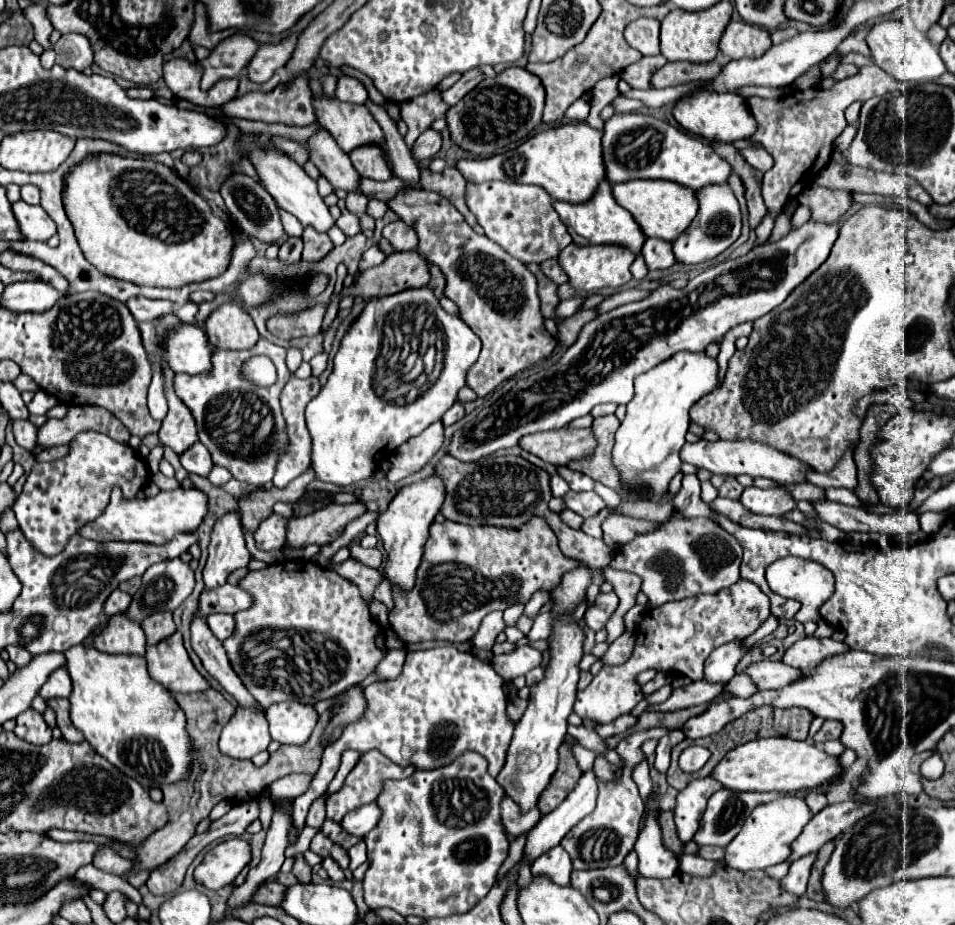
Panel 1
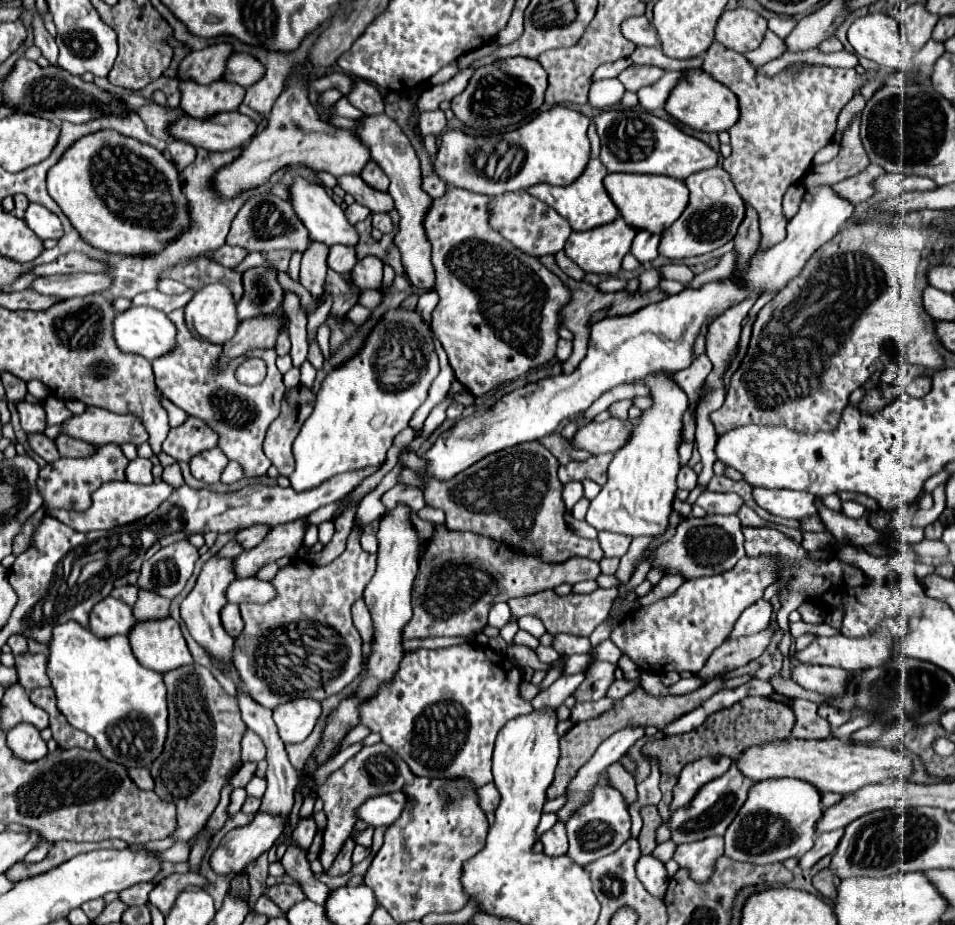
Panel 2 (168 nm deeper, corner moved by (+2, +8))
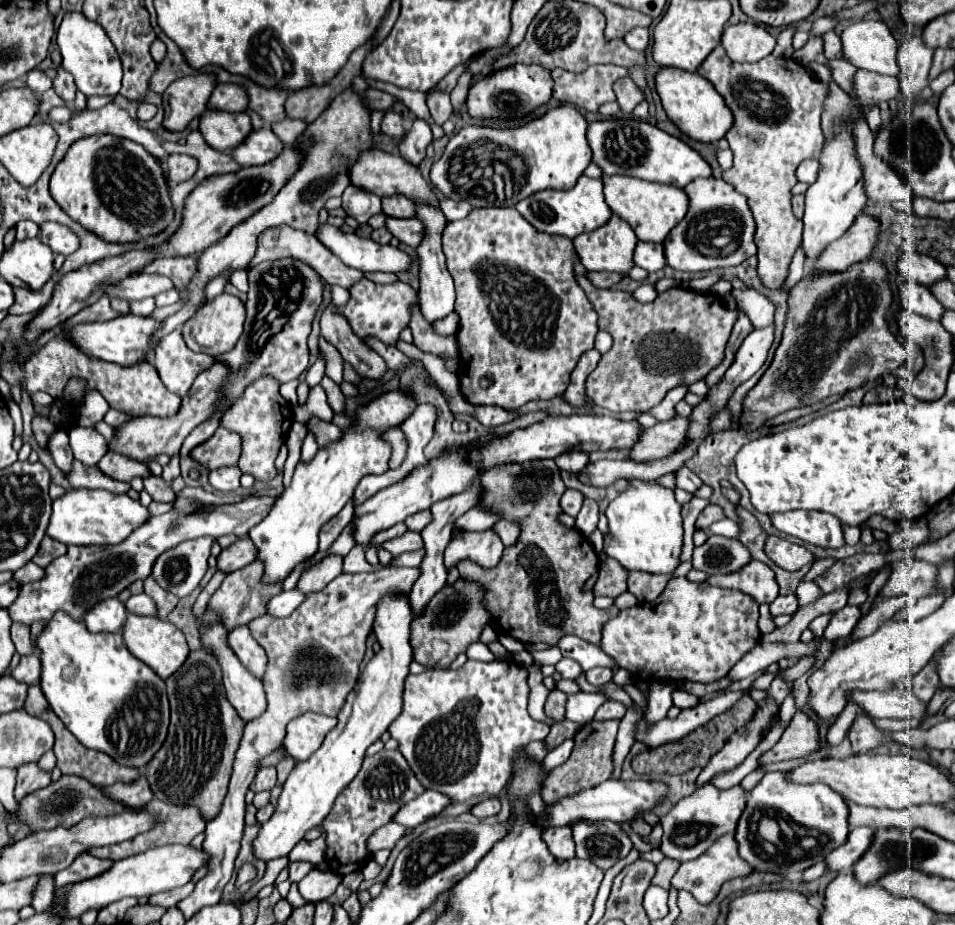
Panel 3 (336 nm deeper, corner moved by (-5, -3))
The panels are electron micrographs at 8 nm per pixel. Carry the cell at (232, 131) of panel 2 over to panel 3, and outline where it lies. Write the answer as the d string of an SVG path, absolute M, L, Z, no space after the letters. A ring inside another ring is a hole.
M256 129L250 131L250 135L228 153L236 163L248 167L248 165L262 165L272 161L282 147L284 145L270 129Z

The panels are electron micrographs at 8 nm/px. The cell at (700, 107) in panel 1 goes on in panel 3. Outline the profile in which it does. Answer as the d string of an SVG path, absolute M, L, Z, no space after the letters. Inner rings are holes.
M664 67L656 75L656 89L662 99L666 115L688 137L702 141L702 143L714 143L714 141L720 141L732 129L732 111L728 109L728 105L724 103L716 87L702 75Z

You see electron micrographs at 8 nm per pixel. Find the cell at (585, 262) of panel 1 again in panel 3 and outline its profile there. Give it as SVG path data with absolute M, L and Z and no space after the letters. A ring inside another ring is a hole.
M614 215L604 227L578 235L574 249L586 271L610 271L628 275L634 267L634 247L638 239L628 223Z

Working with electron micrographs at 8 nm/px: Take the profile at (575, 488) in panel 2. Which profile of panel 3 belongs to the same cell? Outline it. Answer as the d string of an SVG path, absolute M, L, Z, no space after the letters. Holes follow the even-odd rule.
M584 499L584 505L576 517L576 529L588 537L596 529L596 523L598 523L598 503L592 499Z

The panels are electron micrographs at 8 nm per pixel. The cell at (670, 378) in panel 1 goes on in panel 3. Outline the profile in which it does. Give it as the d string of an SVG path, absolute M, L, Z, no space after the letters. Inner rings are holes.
M628 479L626 491L622 491L606 509L608 533L604 535L604 551L608 557L616 559L622 567L630 571L648 573L672 573L678 567L678 557L682 551L682 505L674 499L674 489L662 487L658 481Z

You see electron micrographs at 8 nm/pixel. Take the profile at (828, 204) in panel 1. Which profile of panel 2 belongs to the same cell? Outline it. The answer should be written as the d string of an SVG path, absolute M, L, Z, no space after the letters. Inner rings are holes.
M869 164L863 172L851 176L851 178L845 178L841 182L837 182L833 188L837 192L841 192L843 198L851 200L851 204L857 204L857 202L865 202L869 200L873 194L875 194L875 188L873 188L873 182L877 180L877 176L883 176L885 170L877 164Z

